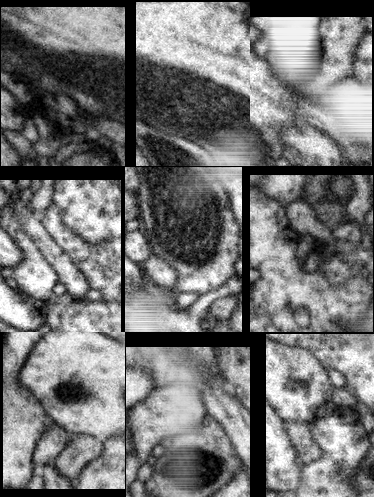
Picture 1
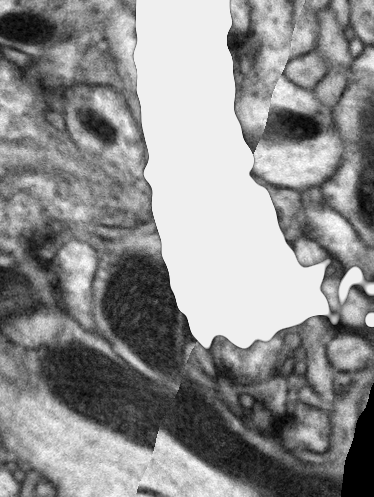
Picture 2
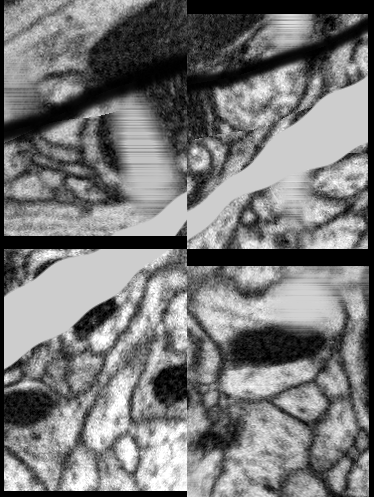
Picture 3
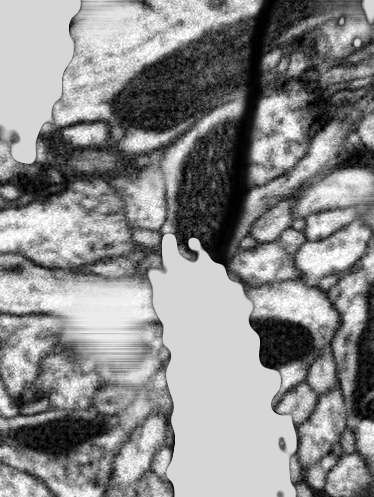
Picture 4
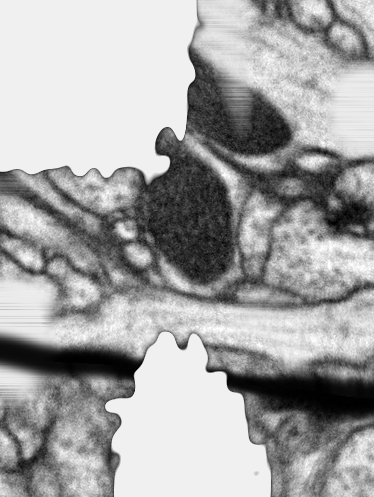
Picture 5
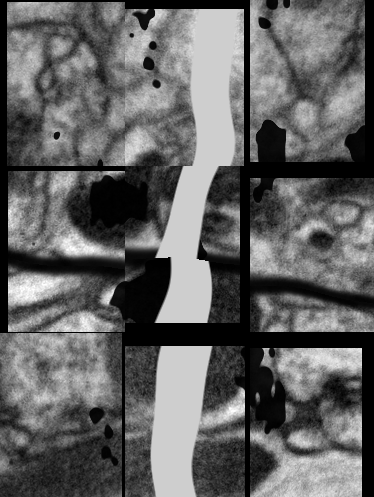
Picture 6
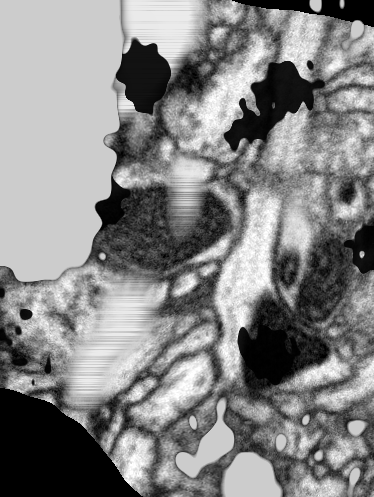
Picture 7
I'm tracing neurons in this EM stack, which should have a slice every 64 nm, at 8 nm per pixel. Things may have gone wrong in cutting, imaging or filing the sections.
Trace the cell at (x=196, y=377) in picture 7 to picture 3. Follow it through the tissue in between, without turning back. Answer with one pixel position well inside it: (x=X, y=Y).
(x=335, y=240)

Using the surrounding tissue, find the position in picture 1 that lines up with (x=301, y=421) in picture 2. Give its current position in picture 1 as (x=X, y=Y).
(x=14, y=112)

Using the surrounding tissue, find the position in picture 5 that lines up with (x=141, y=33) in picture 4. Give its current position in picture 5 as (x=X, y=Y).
(x=261, y=56)

